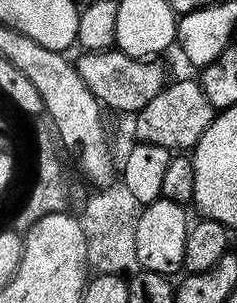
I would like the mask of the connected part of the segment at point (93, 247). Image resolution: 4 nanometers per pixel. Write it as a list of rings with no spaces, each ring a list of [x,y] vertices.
[[[120,179],[107,188],[102,188],[93,193],[93,197],[86,203],[83,211],[79,213],[81,227],[84,236],[87,237],[88,261],[90,268],[100,275],[127,275],[134,274],[140,270],[138,257],[136,256],[136,228],[142,216],[144,204],[136,200],[132,192],[128,191],[127,185]]]

